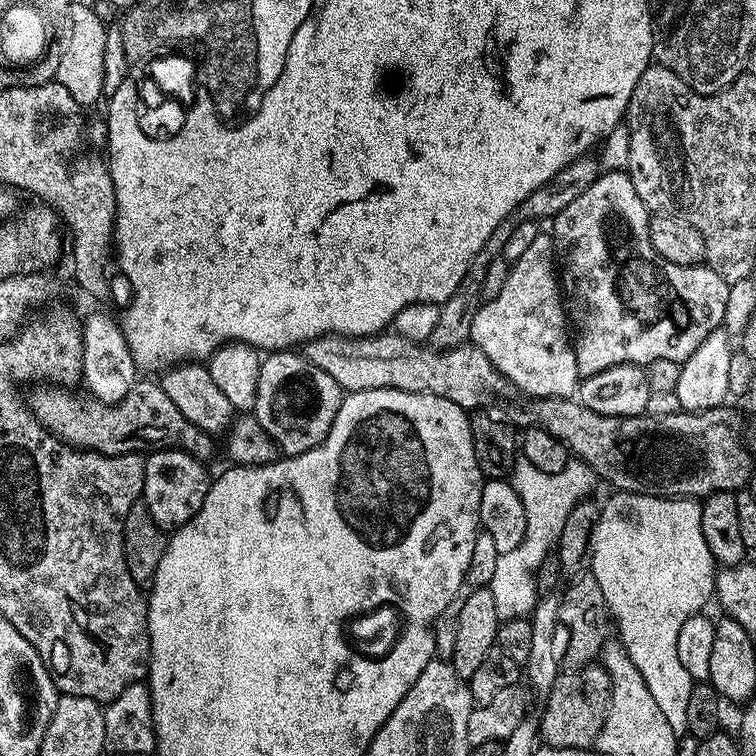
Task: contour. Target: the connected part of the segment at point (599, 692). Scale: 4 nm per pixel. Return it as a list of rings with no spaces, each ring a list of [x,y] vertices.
[[[593,662],[582,670],[561,671],[546,694],[544,713],[538,716],[539,739],[550,748],[591,749],[606,722],[611,697],[610,674],[603,663]]]

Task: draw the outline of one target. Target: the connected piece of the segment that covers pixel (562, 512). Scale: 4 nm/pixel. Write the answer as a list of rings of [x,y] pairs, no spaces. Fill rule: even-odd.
[[[517,457],[510,473],[510,482],[515,492],[522,498],[522,506],[526,511],[526,534],[518,547],[498,558],[497,569],[494,570],[489,584],[494,596],[495,613],[500,620],[523,619],[531,615],[533,607],[539,600],[537,592],[537,570],[543,560],[553,551],[566,523],[568,514],[581,501],[587,499],[590,490],[596,483],[595,473],[583,461],[572,458],[557,474],[546,474],[538,470],[529,459]]]

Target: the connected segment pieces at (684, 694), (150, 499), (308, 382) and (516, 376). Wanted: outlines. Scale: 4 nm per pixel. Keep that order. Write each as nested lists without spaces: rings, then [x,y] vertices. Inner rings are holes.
[[[617,491],[600,509],[600,516],[590,536],[590,571],[598,578],[607,600],[609,615],[620,627],[619,643],[630,654],[630,662],[642,674],[642,682],[654,694],[658,710],[662,710],[670,730],[680,738],[688,731],[686,706],[694,681],[678,658],[678,630],[686,618],[703,613],[718,587],[718,565],[702,538],[701,501],[695,497],[648,496],[636,492]]]
[[[157,449],[145,457],[142,502],[147,505],[151,518],[160,529],[176,531],[201,509],[210,483],[210,475],[205,468],[203,461],[176,449]]]
[[[272,350],[260,361],[254,415],[262,430],[270,434],[270,438],[284,456],[297,456],[318,446],[326,438],[326,434],[330,434],[330,426],[334,426],[334,418],[345,395],[344,389],[338,386],[338,382],[334,382],[334,378],[330,378],[330,374],[326,374],[326,370],[318,370],[318,366],[311,364],[299,351]]]
[[[542,230],[522,258],[511,263],[498,298],[484,300],[478,314],[474,314],[471,343],[490,358],[519,392],[527,396],[575,397],[582,378],[578,374],[565,304],[558,279],[556,243]]]

